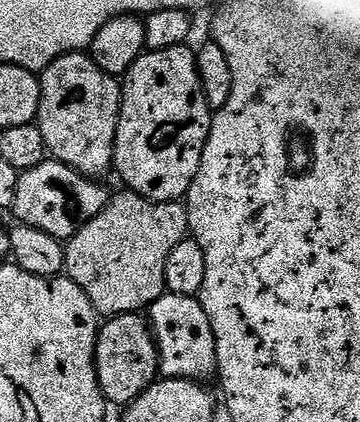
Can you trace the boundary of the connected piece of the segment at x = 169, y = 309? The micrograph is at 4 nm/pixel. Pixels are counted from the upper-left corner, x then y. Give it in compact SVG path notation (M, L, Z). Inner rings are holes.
M167 291L150 305L148 320L158 343L158 368L163 378L202 383L207 380L205 377L213 378L217 374L216 339L198 297Z

